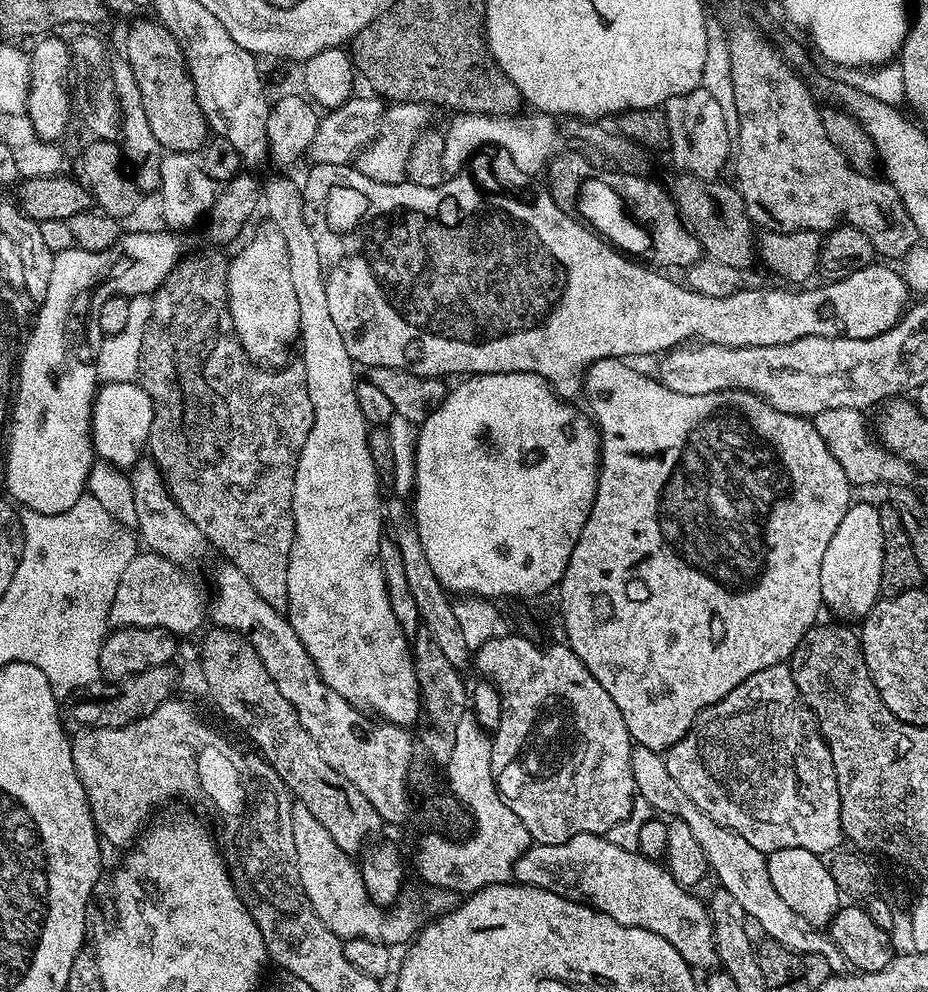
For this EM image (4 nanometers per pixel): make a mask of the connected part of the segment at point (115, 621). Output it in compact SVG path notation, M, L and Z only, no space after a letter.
M141 551L130 566L126 566L118 582L118 594L114 594L108 615L109 625L116 628L165 628L177 638L191 632L199 633L200 623L206 620L206 600L180 572L183 571L177 565L163 560L157 552Z

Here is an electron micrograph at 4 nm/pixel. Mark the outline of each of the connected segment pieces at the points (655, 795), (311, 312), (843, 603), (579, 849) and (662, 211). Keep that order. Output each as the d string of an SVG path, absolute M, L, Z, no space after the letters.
M635 745L631 754L631 776L635 781L639 799L646 801L655 813L686 822L697 839L698 846L706 855L713 877L718 878L717 883L741 903L745 915L761 923L768 939L778 942L794 953L818 954L826 958L827 965L834 974L843 973L847 969L847 960L831 937L825 931L813 928L812 924L806 922L800 914L794 913L779 897L778 890L770 879L767 855L755 849L740 834L734 834L729 828L714 822L709 815L690 802L690 798L678 788L678 782L671 777L661 753Z
M280 176L269 184L265 183L262 188L262 212L263 208L265 214L272 219L269 220L271 227L276 228L286 242L290 258L290 278L294 281L294 294L298 294L300 307L298 344L304 347L302 384L310 390L310 402L314 406L312 429L306 442L300 447L294 474L294 542L286 570L286 615L290 626L294 626L294 634L298 634L302 646L306 646L306 654L310 654L316 673L320 675L322 682L326 682L326 686L330 686L330 690L342 694L346 702L350 702L355 708L367 710L381 721L412 726L422 716L420 687L416 666L412 663L410 640L409 637L404 637L407 636L406 629L398 622L398 618L394 618L380 561L380 541L386 528L382 495L380 496L382 481L376 472L374 458L370 458L370 425L362 410L358 410L358 368L342 342L342 334L338 334L334 318L330 318L322 258L318 258L318 245L314 243L314 234L310 234L310 226L304 217L301 185L297 181L295 184L288 176Z
M857 501L852 505L849 505L846 514L843 515L842 521L838 524L838 529L835 530L834 536L830 538L830 543L826 548L825 554L823 554L822 558L822 569L821 569L821 583L822 583L822 602L823 605L828 609L828 607L837 615L835 616L837 619L852 622L848 620L862 620L867 615L870 609L876 604L881 595L881 574L882 574L882 554L884 553L884 541L882 539L882 524L880 518L879 509L874 506L870 506L866 502Z
M578 834L561 844L533 843L515 860L512 875L517 884L538 886L567 900L587 902L622 926L645 928L658 934L658 938L666 938L693 969L717 967L707 903L674 882L667 867L648 860L637 851L614 846L607 835Z
M616 172L608 176L608 184L621 195L625 206L633 219L648 232L652 239L651 251L656 254L656 260L664 270L680 268L686 270L690 265L697 264L702 259L702 249L698 238L690 231L680 216L680 209L672 199L669 189L664 188L656 180L647 180L644 176L635 176L632 172Z

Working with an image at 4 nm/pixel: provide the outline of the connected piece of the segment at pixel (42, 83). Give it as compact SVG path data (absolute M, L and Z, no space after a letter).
M48 34L37 39L33 48L30 48L28 61L30 62L30 90L28 91L28 111L30 126L34 126L34 134L38 134L40 140L53 142L63 141L64 131L72 120L72 96L68 93L70 88L70 69L72 66L72 54L67 43L64 44L56 37L56 34Z

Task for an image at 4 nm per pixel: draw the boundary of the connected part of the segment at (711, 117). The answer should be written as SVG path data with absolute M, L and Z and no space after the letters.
M704 87L678 94L663 105L666 122L670 122L670 157L681 173L697 176L700 180L715 181L724 167L729 167L734 152L734 140L726 130L726 114L718 106L718 98Z

